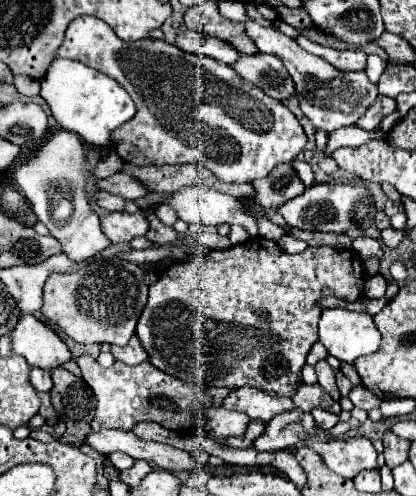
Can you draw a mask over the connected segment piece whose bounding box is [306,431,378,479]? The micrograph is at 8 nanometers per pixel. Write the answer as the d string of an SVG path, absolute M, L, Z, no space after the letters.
M320 431L318 437L306 441L308 447L312 447L326 463L328 469L334 473L352 479L352 475L358 475L364 469L376 469L376 449L372 441L366 437L346 437L336 439L328 435L326 431Z

